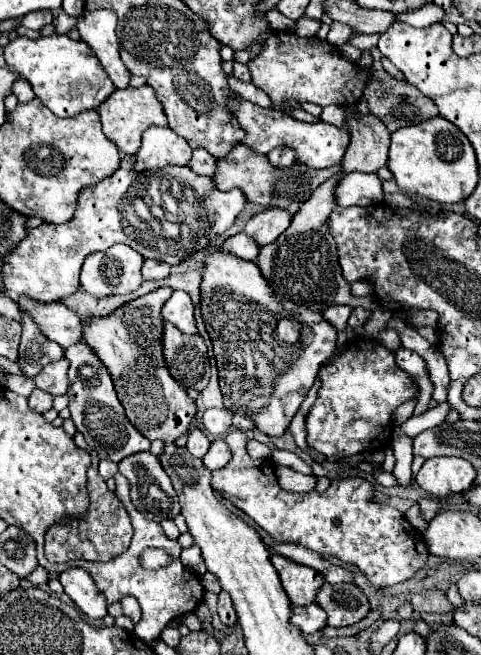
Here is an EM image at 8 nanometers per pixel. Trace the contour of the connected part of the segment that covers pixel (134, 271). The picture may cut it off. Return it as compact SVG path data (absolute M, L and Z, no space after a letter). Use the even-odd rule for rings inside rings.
M113 245L85 259L81 287L97 299L131 293L143 283L141 265L143 257L137 251L127 245Z

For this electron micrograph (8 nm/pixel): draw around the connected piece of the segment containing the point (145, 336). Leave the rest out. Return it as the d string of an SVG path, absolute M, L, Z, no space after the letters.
M169 287L155 289L153 293L147 293L119 307L109 317L91 319L89 323L85 323L83 333L85 343L91 343L91 349L107 365L115 381L119 401L125 407L127 419L149 441L161 439L165 443L191 433L197 417L195 401L189 399L187 391L167 373L167 367L163 365L161 309L167 297L171 297L171 293L173 291Z

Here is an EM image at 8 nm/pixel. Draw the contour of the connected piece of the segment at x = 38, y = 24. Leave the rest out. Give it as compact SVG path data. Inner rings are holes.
M27 13L27 17L21 19L21 25L27 29L33 29L33 31L39 31L41 27L49 25L51 21L53 21L51 13Z

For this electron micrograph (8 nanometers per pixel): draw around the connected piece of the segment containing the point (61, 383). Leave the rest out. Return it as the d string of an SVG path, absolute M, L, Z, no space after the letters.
M61 357L59 361L47 363L33 381L39 389L43 389L51 395L65 395L67 387L69 387L67 369L69 369L69 361L65 357Z

